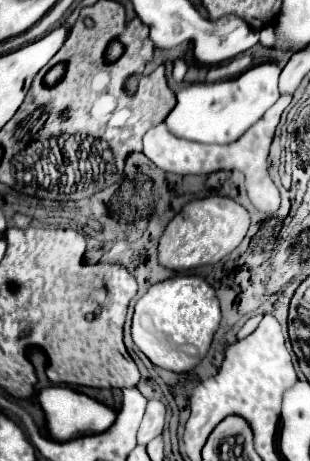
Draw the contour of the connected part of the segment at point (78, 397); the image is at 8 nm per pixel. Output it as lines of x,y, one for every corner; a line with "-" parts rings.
48,386
42,388
38,394
40,408
44,410
46,418
46,428
48,434
54,440
72,440
76,436
88,436
88,434
98,434
102,430
108,430
114,424
116,412
84,394
78,394
66,386

